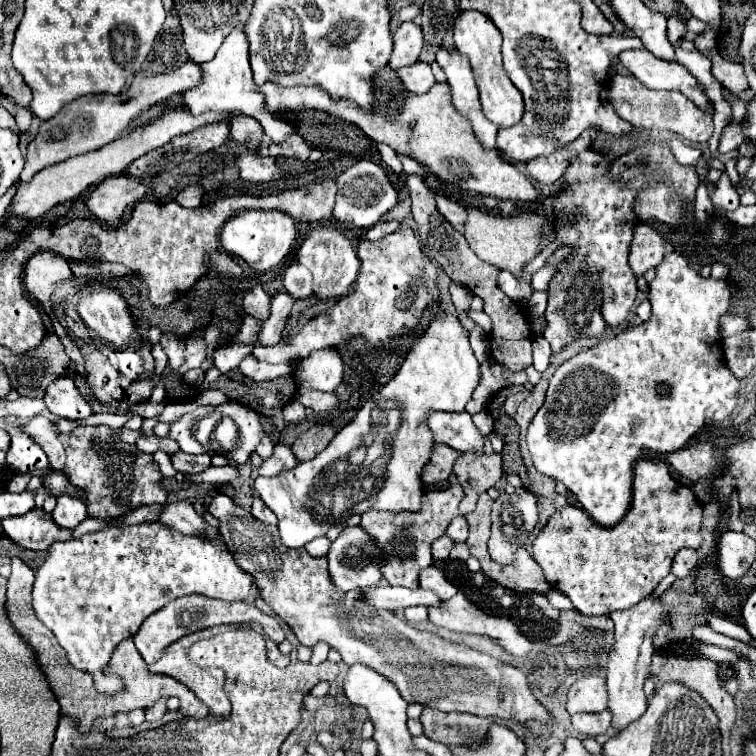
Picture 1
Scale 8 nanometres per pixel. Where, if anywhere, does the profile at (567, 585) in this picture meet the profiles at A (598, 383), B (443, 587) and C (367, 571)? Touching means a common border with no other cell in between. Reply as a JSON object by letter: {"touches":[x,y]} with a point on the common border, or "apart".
{"A":{"touches":[631,495]},"B":"apart","C":"apart"}

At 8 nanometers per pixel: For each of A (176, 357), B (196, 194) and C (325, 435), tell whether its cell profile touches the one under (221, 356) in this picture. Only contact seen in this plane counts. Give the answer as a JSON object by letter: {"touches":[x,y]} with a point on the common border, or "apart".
{"A":"apart","B":"apart","C":"apart"}

